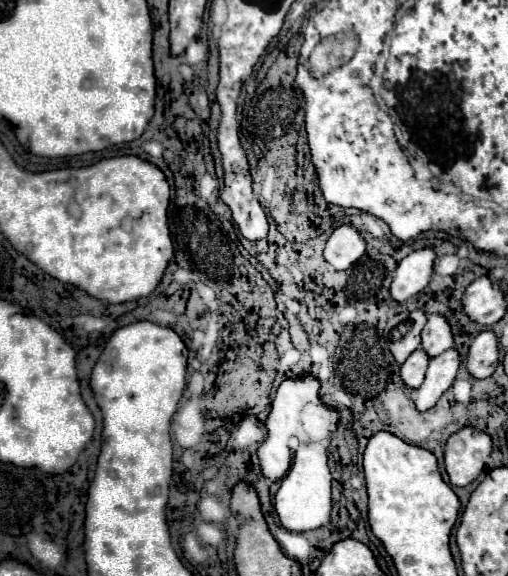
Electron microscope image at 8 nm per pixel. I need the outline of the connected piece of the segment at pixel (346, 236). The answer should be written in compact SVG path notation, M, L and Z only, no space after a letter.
M342 225L334 229L330 239L324 247L324 259L336 269L346 271L352 267L366 251L364 239L358 235L358 231L352 225Z

